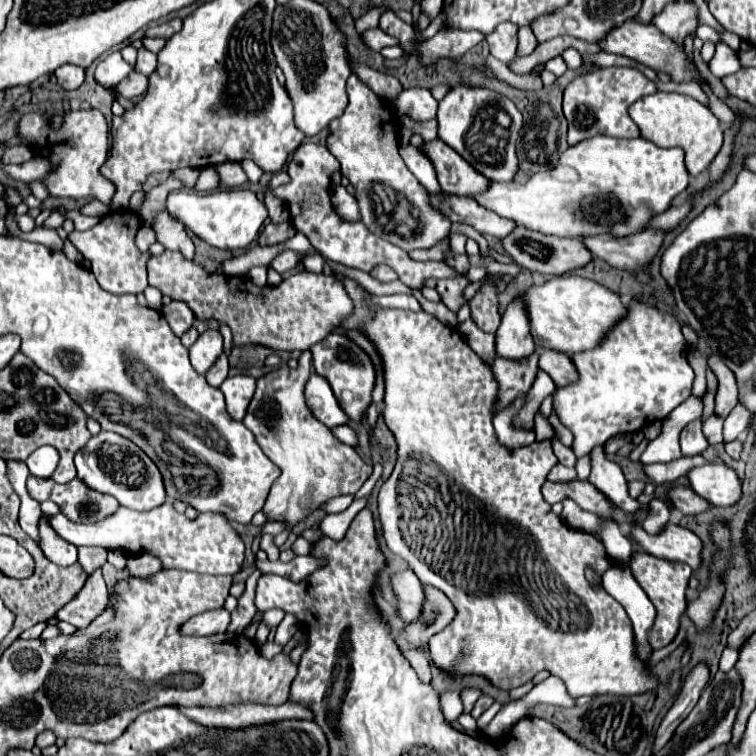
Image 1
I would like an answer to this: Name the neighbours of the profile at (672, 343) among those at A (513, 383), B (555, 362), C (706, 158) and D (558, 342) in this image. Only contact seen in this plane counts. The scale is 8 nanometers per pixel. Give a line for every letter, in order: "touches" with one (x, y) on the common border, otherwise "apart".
A: touches (532, 382)
B: touches (565, 385)
C: apart
D: touches (604, 336)

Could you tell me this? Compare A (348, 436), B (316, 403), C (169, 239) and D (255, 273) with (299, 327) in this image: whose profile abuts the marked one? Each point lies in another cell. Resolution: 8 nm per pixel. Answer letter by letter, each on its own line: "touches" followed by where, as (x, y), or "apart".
A: apart
B: apart
C: touches (180, 253)
D: touches (254, 283)

